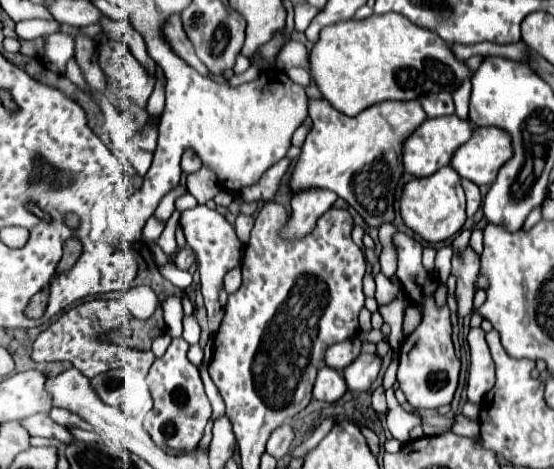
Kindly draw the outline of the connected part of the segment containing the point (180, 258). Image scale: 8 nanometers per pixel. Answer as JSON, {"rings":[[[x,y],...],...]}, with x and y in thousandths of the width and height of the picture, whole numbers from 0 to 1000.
{"rings":[[[330,529],[327,537],[319,537],[319,546],[316,546],[316,567],[323,571],[323,576],[341,576],[345,571],[345,563],[352,559],[352,542],[341,533],[341,529]]]}

